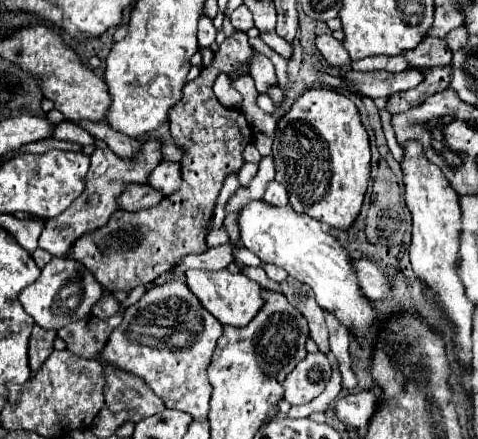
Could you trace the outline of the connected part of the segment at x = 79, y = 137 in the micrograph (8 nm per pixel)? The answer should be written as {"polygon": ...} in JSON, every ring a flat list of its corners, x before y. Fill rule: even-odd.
{"polygon":[[62,121,54,127,54,139,62,139,62,141,70,141,70,143,78,143,78,145,88,145,94,143,92,135,86,133,80,125,70,123,70,121]]}

